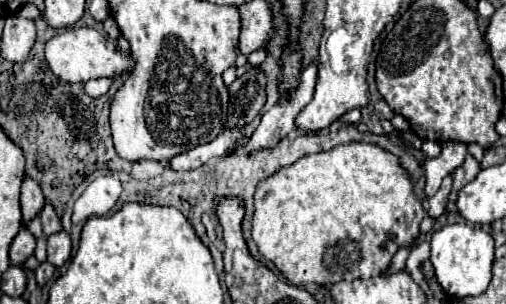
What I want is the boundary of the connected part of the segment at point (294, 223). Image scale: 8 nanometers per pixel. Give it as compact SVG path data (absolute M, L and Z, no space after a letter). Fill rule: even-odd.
M349 142L349 144L339 144L333 146L327 152L319 152L319 154L309 154L301 160L297 160L293 166L287 166L285 170L279 170L277 174L269 176L265 182L261 182L261 186L257 186L255 192L255 214L253 214L253 240L259 246L259 252L271 260L291 284L335 284L339 280L355 280L355 278L371 278L377 276L381 270L385 270L389 266L389 262L393 260L395 252L403 246L411 246L417 238L419 238L419 224L421 220L427 216L427 210L423 206L423 202L417 198L415 190L413 190L413 182L409 172L401 166L399 158L387 150L383 150L379 144L367 144L367 142Z

